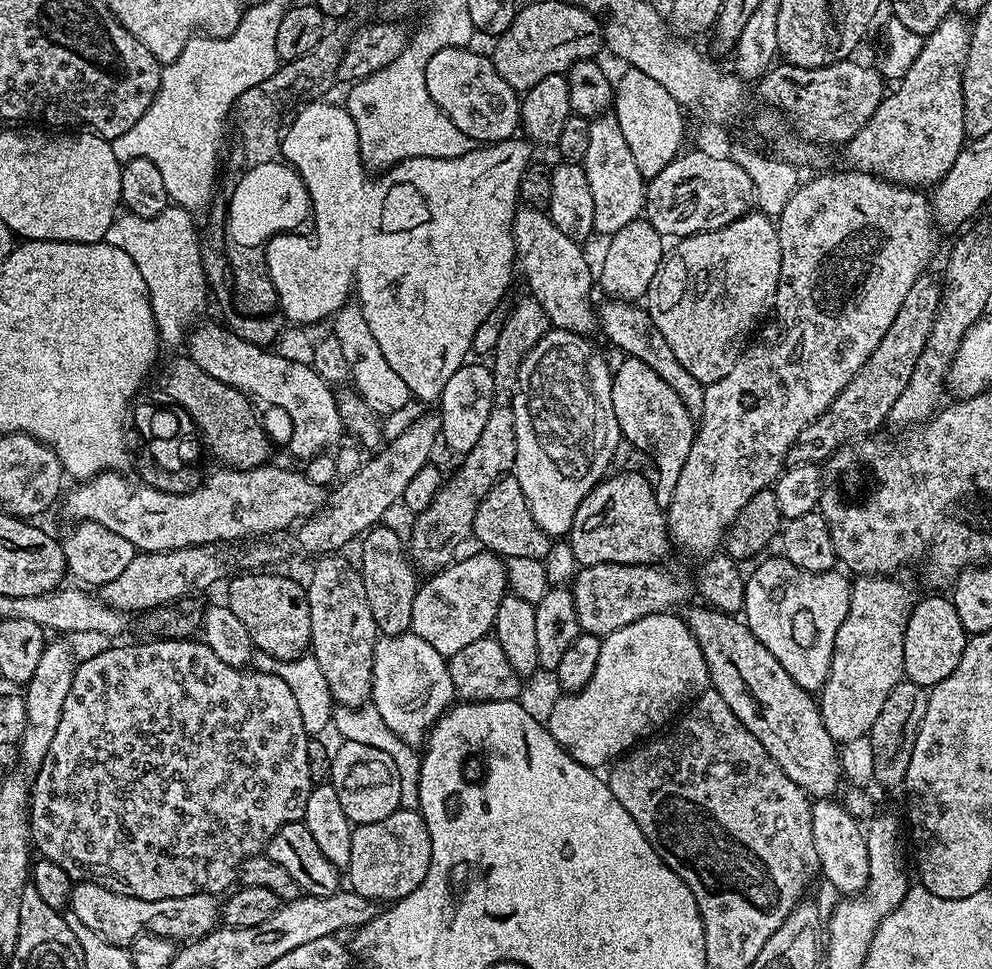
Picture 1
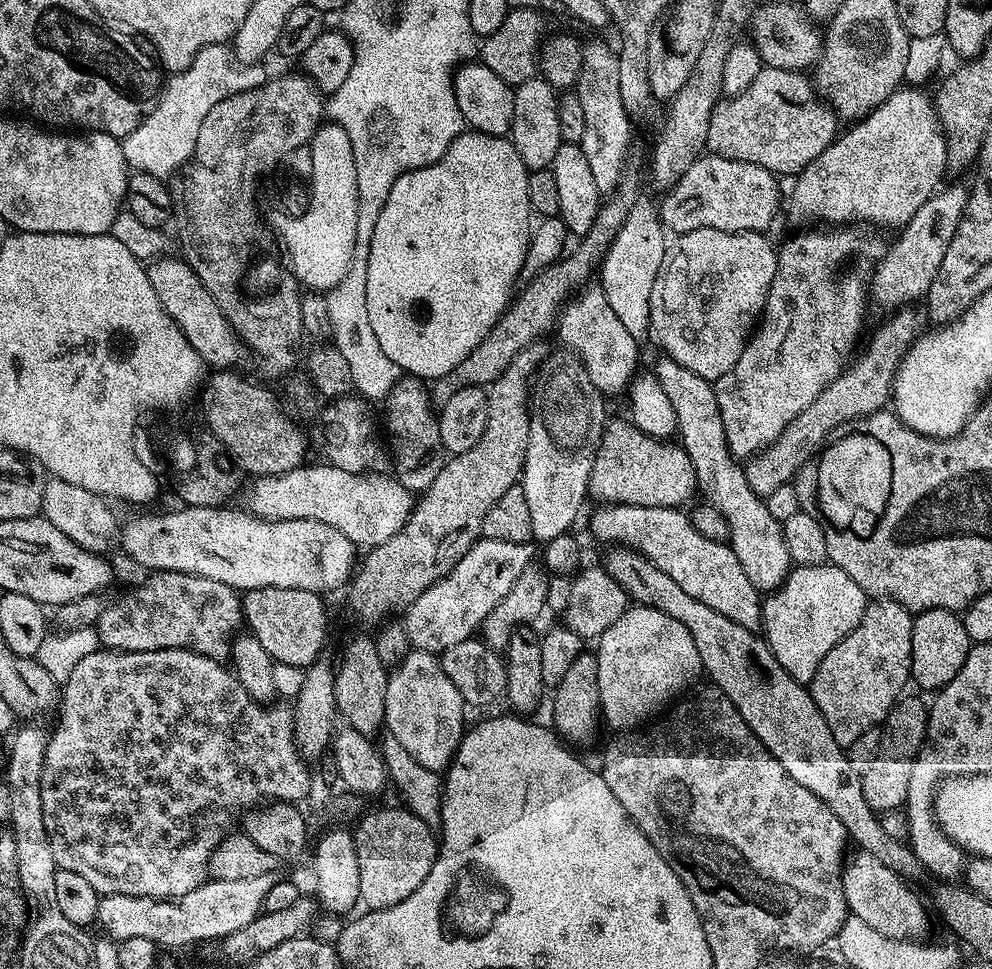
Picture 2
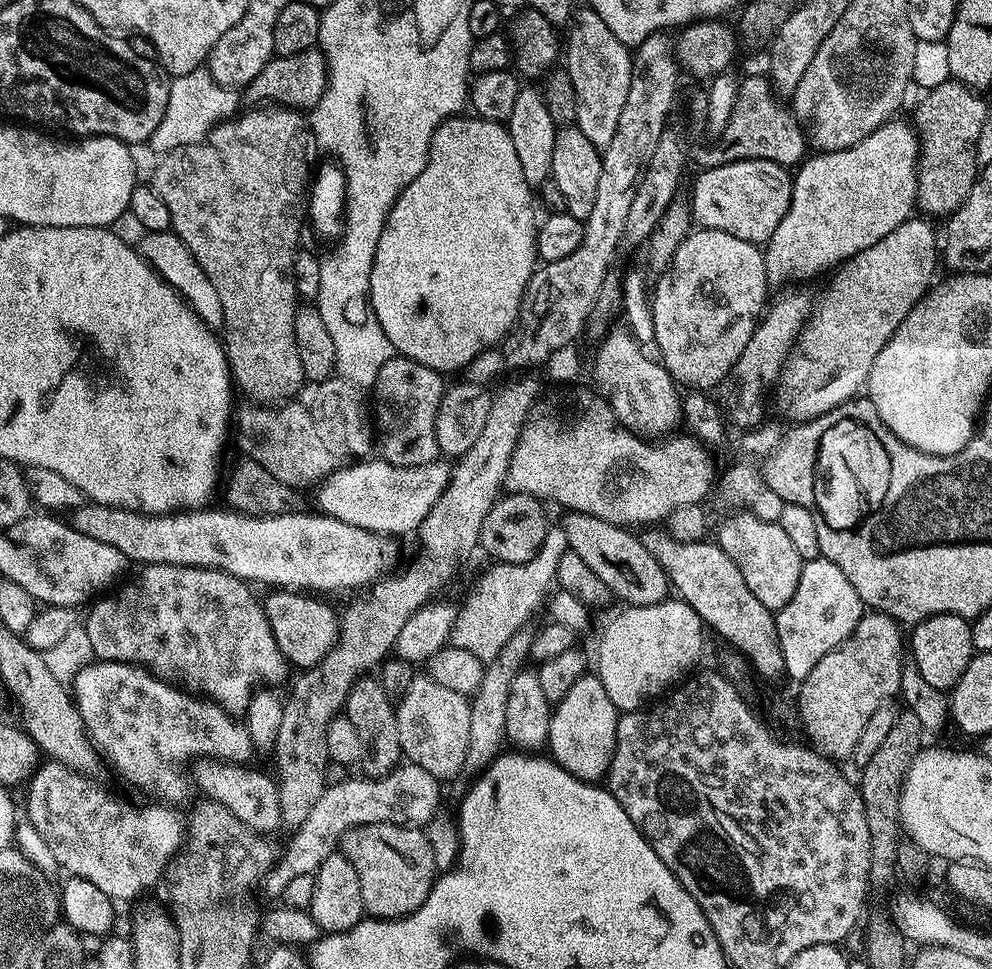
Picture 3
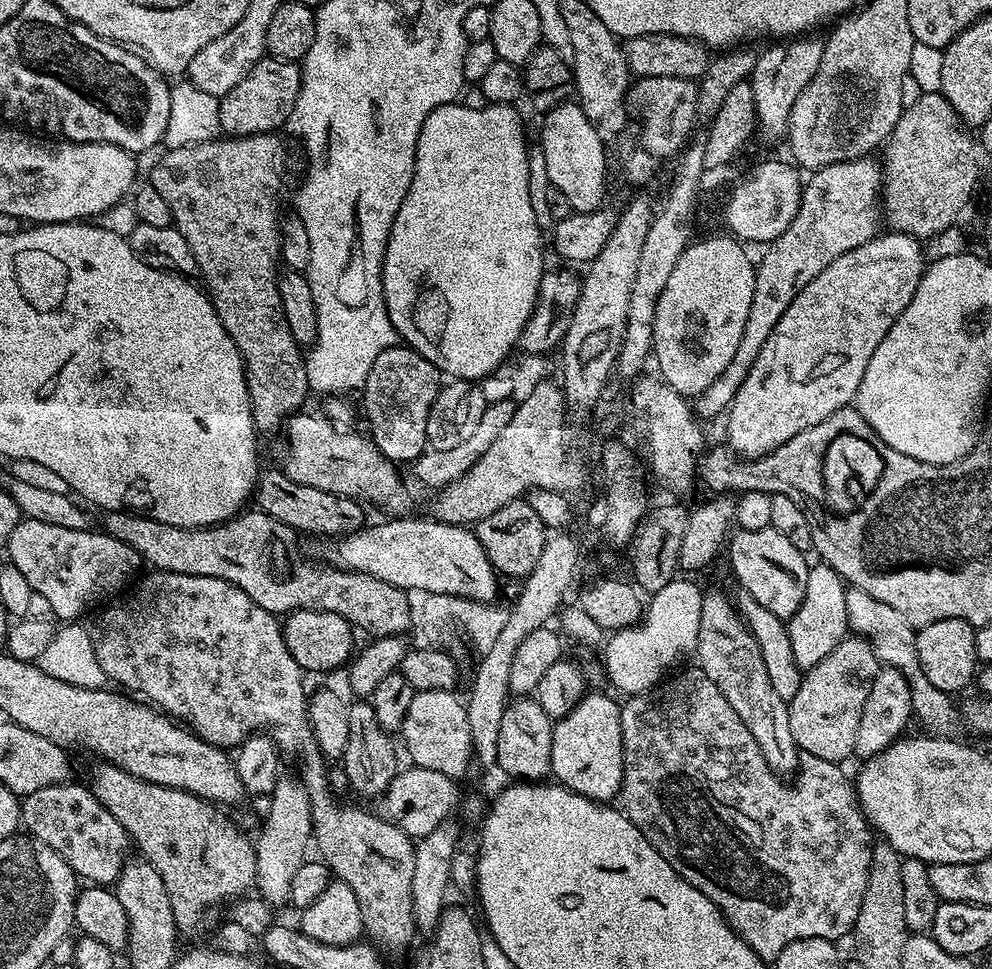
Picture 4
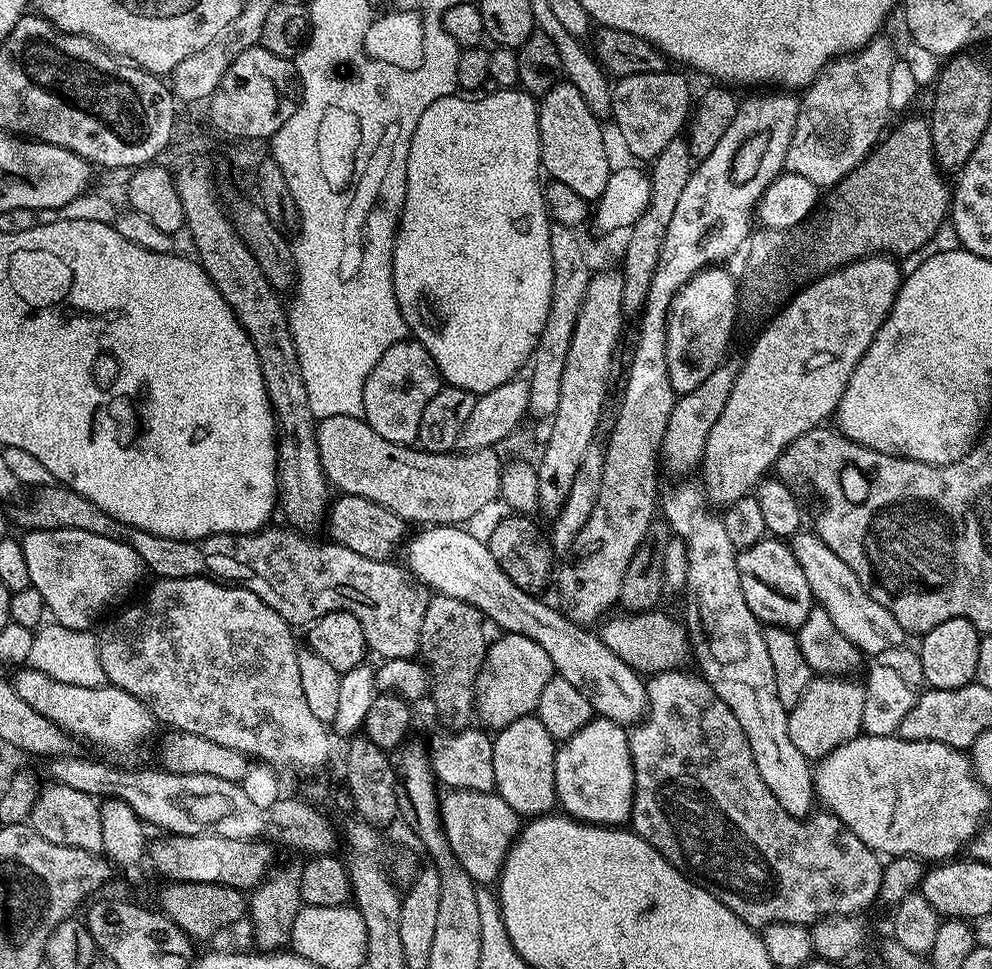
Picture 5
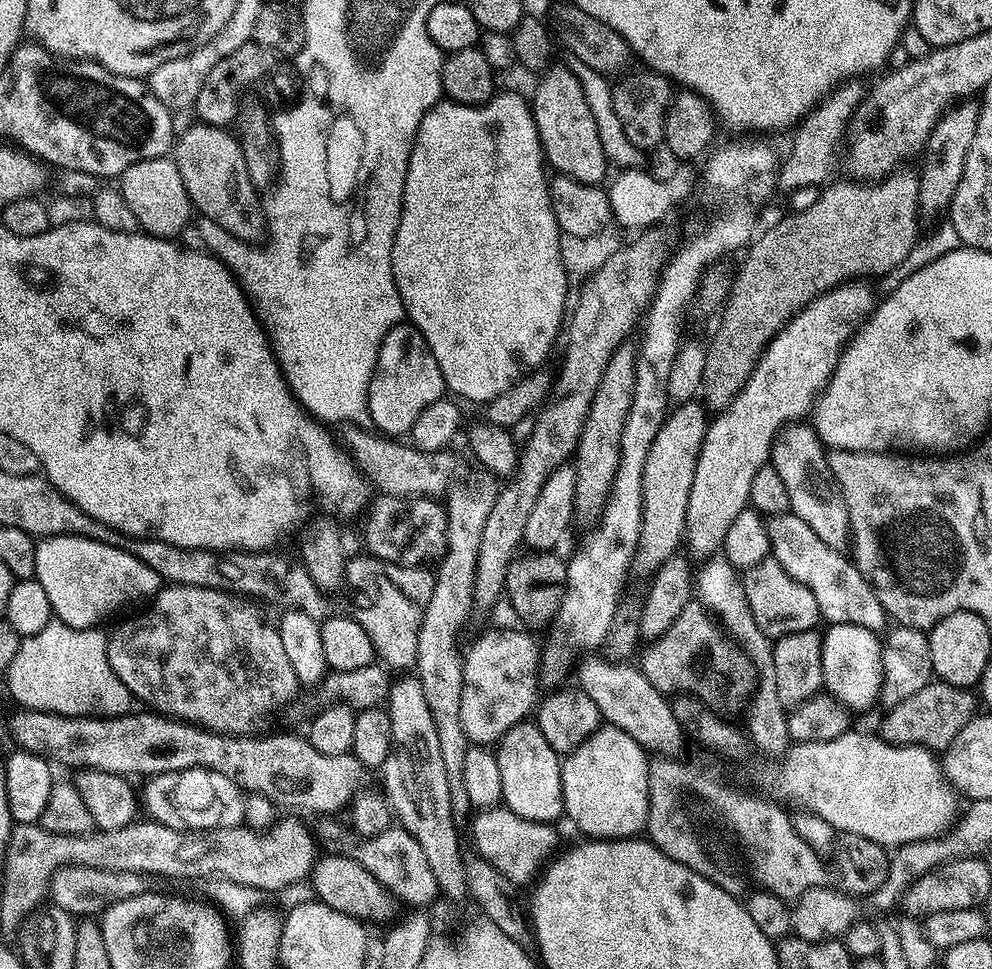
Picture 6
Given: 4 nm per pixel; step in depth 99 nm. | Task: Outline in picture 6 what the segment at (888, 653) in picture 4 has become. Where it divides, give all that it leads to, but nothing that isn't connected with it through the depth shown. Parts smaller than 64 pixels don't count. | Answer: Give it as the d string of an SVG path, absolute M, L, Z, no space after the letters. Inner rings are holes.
M791 511L771 517L767 525L771 559L779 562L790 578L802 582L802 586L814 594L820 615L828 624L862 626L875 633L881 631L880 627L886 621L882 602L878 602L866 578L841 549L826 546L826 542L822 542L822 538L818 538L818 534L814 534L814 530L810 530L802 518L793 516Z

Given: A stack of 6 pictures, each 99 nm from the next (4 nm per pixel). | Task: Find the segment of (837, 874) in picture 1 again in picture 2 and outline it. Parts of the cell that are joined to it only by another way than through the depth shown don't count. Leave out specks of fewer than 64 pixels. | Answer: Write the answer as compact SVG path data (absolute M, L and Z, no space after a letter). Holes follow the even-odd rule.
M857 851L856 857L847 861L842 873L842 886L844 897L848 903L848 911L853 916L862 918L866 926L874 926L878 934L886 934L891 940L915 940L928 928L928 912L924 909L922 901L916 897L916 892L910 886L909 881L894 874L878 862L878 858L865 852Z

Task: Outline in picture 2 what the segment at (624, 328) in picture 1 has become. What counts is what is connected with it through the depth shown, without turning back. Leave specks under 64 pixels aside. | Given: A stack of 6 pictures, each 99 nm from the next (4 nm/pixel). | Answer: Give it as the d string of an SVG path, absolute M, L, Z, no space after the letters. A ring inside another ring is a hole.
M661 355L659 359L654 377L674 408L675 433L696 471L699 495L704 495L707 503L716 507L726 518L729 524L727 543L734 550L738 562L742 562L742 570L746 570L746 578L750 578L756 591L761 594L775 592L794 567L790 550L786 550L784 525L774 518L774 514L770 514L767 503L748 485L747 471L736 465L739 464L737 457L728 449L722 426L722 410L718 410L713 381L694 374L694 370L686 370L686 366L678 366L678 362L669 356Z

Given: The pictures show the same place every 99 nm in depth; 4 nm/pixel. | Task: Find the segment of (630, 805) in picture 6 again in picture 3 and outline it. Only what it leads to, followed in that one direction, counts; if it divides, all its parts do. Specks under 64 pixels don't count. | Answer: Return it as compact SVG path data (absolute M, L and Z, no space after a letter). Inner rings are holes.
M585 674L578 678L566 696L555 701L550 730L546 741L551 759L570 774L585 782L600 782L607 777L608 767L614 758L614 746L618 734L621 713L610 702L606 686L602 686L599 675Z

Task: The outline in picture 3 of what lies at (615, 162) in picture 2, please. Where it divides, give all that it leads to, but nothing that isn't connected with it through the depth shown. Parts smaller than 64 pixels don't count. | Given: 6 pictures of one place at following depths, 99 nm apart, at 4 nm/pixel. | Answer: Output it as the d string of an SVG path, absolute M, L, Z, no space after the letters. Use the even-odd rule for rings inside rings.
M587 6L581 8L581 12L579 9L575 13L574 23L567 29L566 71L574 82L574 94L578 94L575 127L580 128L586 138L590 138L594 147L603 150L610 146L614 130L618 130L618 118L622 115L622 106L626 106L626 94L630 94L634 56L627 46L614 38L610 26L606 26L596 12Z

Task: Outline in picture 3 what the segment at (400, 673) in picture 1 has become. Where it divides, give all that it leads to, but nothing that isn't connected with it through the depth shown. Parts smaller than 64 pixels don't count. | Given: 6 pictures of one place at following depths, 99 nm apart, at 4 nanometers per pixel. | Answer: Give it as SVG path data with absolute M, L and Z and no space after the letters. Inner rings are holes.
M427 674L413 675L412 681L398 698L395 713L398 742L403 755L422 770L444 782L451 776L463 773L466 762L467 743L470 735L471 703L469 697L454 694L447 686L438 686Z

